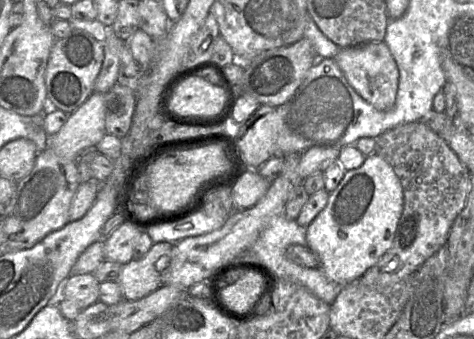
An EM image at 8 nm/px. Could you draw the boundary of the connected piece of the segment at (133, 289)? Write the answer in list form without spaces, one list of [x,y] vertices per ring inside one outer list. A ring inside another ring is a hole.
[[[155,243],[142,259],[122,265],[118,284],[125,300],[142,299],[166,284],[173,248],[173,243]]]

